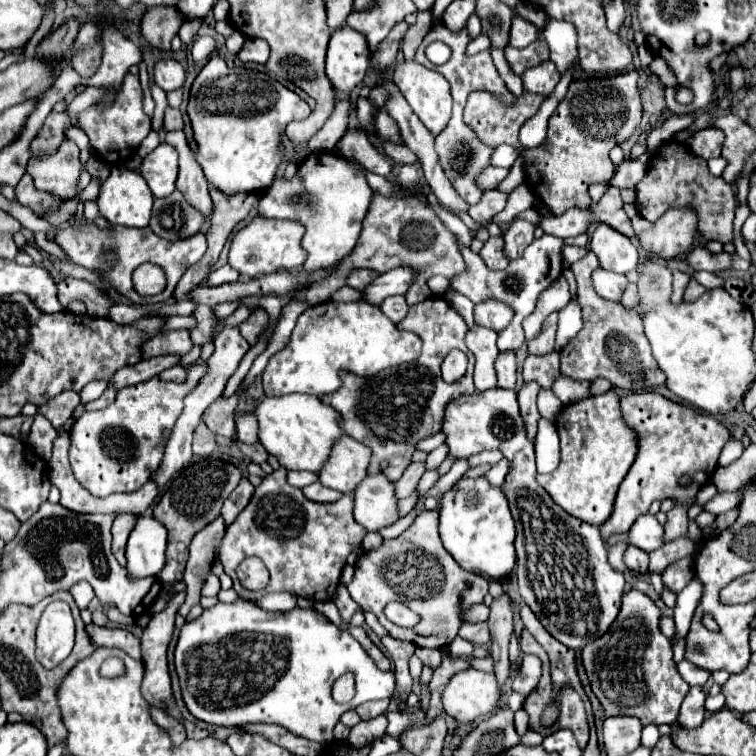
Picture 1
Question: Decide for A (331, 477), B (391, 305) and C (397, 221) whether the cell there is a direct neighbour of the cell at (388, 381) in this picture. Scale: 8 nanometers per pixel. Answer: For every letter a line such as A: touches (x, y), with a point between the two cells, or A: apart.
A: touches (365, 445)
B: touches (405, 316)
C: touches (421, 301)

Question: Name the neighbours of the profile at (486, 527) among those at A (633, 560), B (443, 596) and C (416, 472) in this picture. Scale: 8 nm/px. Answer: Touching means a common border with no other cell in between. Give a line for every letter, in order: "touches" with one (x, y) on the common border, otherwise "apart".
A: apart
B: touches (451, 554)
C: apart

